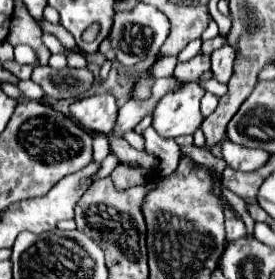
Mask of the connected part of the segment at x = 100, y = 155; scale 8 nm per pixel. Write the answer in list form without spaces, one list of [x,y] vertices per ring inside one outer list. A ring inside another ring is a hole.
[[[104,135],[94,137],[94,161],[104,161],[104,157],[110,153],[110,143]]]

